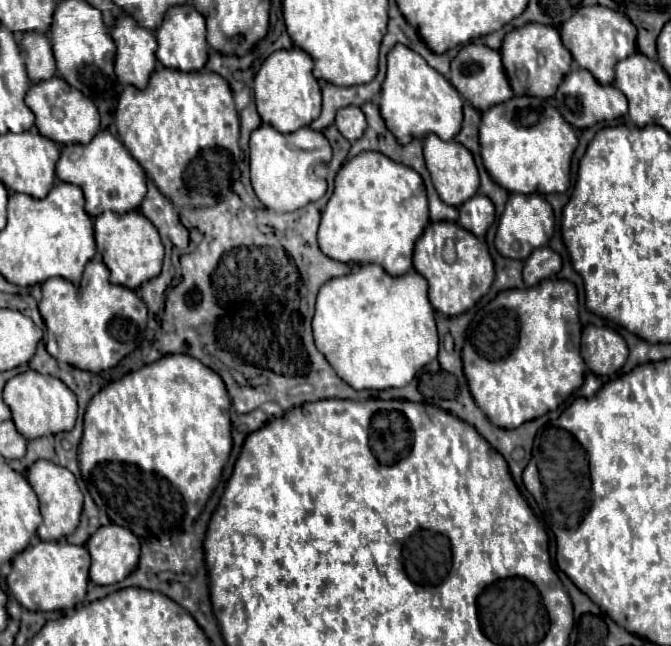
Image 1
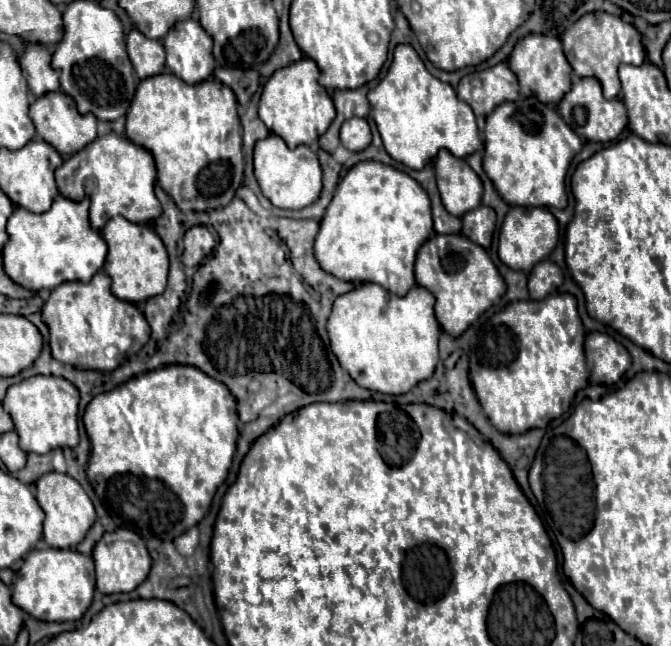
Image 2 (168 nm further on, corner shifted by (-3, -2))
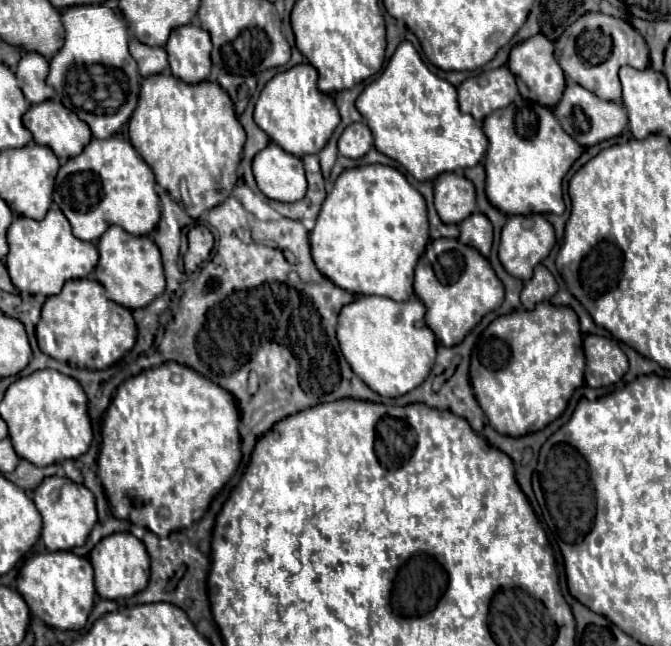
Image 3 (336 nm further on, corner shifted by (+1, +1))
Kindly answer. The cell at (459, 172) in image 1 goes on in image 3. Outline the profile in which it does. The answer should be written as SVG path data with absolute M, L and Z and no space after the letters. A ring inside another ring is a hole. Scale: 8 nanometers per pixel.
M440 173L434 181L434 205L444 223L460 223L476 211L474 183L462 173Z

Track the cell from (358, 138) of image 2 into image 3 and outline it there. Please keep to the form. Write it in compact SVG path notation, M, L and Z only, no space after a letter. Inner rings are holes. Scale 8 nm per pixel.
M352 123L338 139L338 151L344 157L360 159L372 147L372 133L366 123Z

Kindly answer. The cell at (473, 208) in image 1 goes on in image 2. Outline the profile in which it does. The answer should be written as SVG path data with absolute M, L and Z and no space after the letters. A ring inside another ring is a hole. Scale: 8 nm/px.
M478 206L462 216L462 236L488 248L492 244L492 234L496 226L496 214L488 206Z

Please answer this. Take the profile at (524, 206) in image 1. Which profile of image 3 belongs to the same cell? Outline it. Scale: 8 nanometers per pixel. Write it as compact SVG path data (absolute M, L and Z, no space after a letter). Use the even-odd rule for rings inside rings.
M532 213L532 215L510 215L506 225L502 227L502 235L500 235L500 247L498 247L498 257L500 263L504 265L504 269L522 279L528 281L532 277L534 267L550 253L550 249L554 247L554 227L550 225L550 221L540 215L540 213Z

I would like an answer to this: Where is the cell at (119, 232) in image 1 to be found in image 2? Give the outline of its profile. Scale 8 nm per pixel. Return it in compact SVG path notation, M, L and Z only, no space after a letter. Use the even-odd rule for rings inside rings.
M116 216L108 220L108 224L102 228L100 234L108 244L104 272L112 280L112 294L116 298L138 304L164 292L166 280L168 280L168 254L160 236L156 236L156 232L150 226L132 224Z

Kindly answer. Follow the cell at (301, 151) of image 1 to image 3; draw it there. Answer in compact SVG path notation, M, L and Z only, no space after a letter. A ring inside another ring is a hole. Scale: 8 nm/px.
M272 143L264 153L256 153L254 177L258 189L274 201L294 203L306 195L306 171L302 159L286 153L280 145Z

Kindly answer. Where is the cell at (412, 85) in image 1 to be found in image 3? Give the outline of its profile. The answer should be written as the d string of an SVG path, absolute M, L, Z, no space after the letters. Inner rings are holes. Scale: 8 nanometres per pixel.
M402 41L386 69L366 85L356 99L356 109L368 121L374 147L398 161L418 181L434 179L444 171L474 167L488 147L482 127L476 125L472 115L460 111L454 85L436 77L424 65L410 41Z

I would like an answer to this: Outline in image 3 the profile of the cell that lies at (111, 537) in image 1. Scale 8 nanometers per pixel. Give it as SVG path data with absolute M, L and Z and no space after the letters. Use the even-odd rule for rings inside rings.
M112 533L104 537L92 551L90 563L96 573L96 593L102 599L124 599L132 597L140 589L148 585L150 577L150 561L144 549L144 543L136 539L132 533Z

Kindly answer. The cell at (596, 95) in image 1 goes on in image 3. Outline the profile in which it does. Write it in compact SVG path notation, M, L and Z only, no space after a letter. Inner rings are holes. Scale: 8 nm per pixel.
M568 83L568 87L564 89L564 95L560 99L560 103L552 109L562 125L562 129L574 137L582 147L590 147L596 145L600 141L618 137L622 133L622 129L628 123L628 115L622 103L616 101L602 101L600 97L596 97L592 91L584 89L578 83Z

